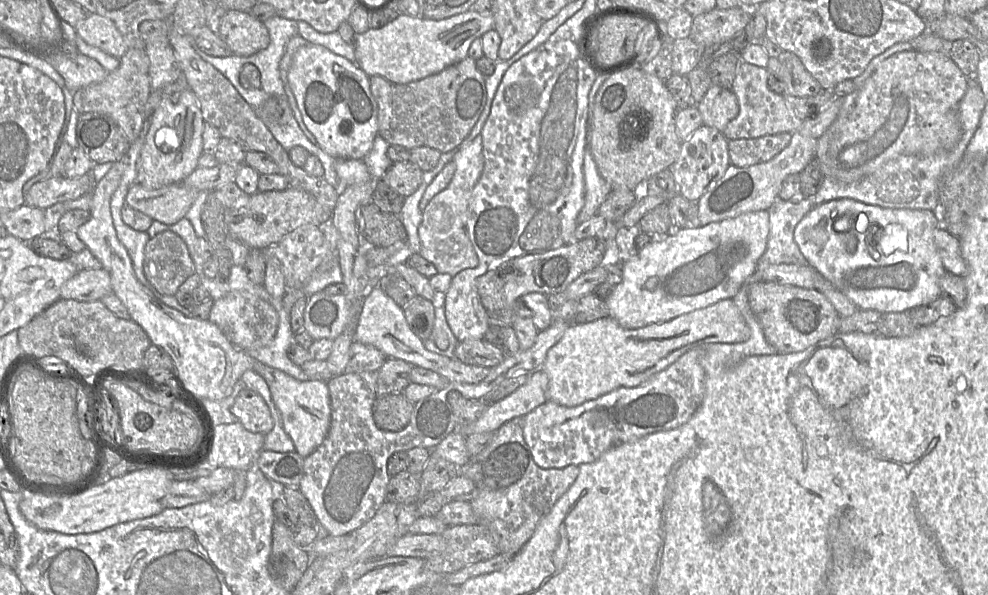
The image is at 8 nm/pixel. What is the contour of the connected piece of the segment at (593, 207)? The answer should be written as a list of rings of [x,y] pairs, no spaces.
[[[587,135],[583,162],[583,174],[585,198],[584,206],[577,217],[577,225],[596,215],[600,205],[613,189],[612,185],[604,180],[598,172],[597,166],[588,147]]]

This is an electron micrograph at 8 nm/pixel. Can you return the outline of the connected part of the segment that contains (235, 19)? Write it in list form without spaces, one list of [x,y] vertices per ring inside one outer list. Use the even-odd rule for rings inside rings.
[[[227,10],[218,35],[232,54],[238,56],[251,56],[270,44],[269,31],[264,23],[245,11]]]

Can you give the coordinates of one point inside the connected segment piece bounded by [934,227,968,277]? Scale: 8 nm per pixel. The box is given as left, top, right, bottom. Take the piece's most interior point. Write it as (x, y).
(948, 246)

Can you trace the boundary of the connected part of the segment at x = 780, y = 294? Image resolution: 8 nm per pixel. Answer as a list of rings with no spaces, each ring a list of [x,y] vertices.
[[[762,280],[749,285],[748,299],[766,341],[780,354],[804,351],[838,332],[840,315],[823,292],[818,289]]]

